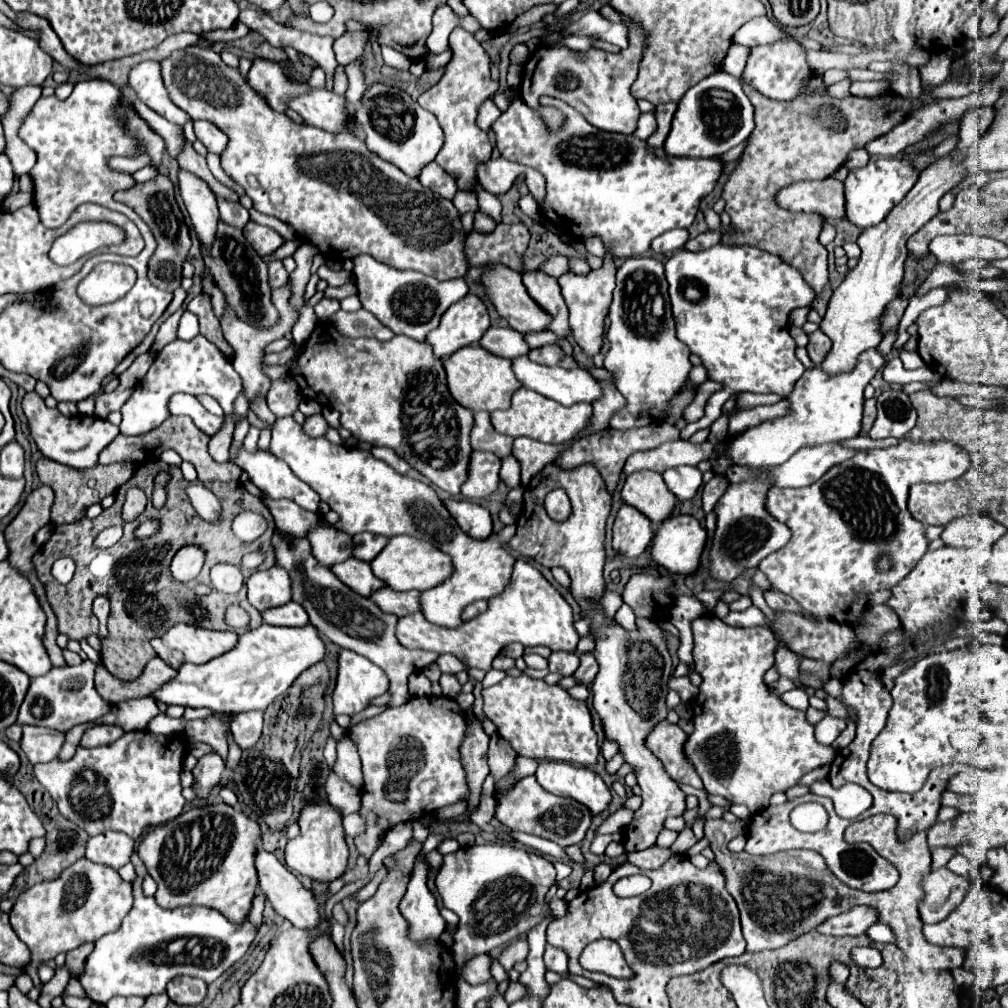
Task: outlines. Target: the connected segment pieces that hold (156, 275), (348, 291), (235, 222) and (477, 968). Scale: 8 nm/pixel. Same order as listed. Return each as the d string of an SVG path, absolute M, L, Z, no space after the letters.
M158 174L156 178L144 182L144 184L136 184L128 190L118 190L114 194L116 202L122 202L126 206L130 206L134 212L138 212L138 216L148 224L148 228L152 230L158 248L154 252L154 256L150 258L150 266L148 266L148 278L152 280L152 284L160 290L168 290L174 292L180 282L182 282L182 262L192 246L190 236L188 236L188 226L184 224L182 212L174 200L174 184L168 180L168 176Z
M350 281L341 287L328 286L324 291L324 297L336 298L340 301L350 295L357 293L358 292L355 283L353 281Z
M216 196L218 200L218 210L220 210L220 218L226 222L226 224L232 224L236 228L242 228L242 224L246 224L250 220L248 216L248 210L240 204L240 202L230 202L226 198L220 198Z
M484 954L484 956L476 956L476 960L470 960L464 968L464 978L470 980L470 984L484 984L492 978L490 974L490 966L492 966L492 956Z

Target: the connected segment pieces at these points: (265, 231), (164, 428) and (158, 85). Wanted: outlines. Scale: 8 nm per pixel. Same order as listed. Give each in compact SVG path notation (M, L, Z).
M252 220L244 226L244 236L260 256L272 254L274 250L278 250L284 244L284 238L276 230L268 228L268 226L260 226Z
M170 416L168 420L164 420L158 428L146 432L146 434L140 434L140 436L124 436L124 434L118 434L102 452L99 454L98 463L100 464L114 464L114 462L132 461L142 464L146 460L150 460L156 452L160 450L166 450L166 448L172 448L176 450L182 460L188 460L196 466L196 472L198 472L198 480L202 482L208 482L208 480L236 480L240 478L242 470L236 468L234 464L218 464L212 460L212 456L208 454L208 436L204 432L200 432L196 428L196 424L188 418L188 416Z
M140 62L130 70L128 76L130 86L134 88L136 96L154 112L164 116L168 122L182 126L188 120L188 114L180 110L166 94L160 76L160 62Z

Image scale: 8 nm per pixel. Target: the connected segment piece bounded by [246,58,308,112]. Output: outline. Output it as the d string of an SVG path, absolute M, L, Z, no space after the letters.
M254 58L246 78L248 84L254 90L258 90L268 100L268 104L278 112L286 112L290 100L308 92L308 84L288 82L286 76L282 76L280 64L266 58Z

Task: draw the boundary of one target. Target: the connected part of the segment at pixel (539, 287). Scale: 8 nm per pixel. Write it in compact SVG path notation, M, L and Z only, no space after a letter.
M526 270L522 274L524 286L528 288L528 294L548 312L552 314L552 324L550 330L560 334L560 336L568 336L570 334L570 326L568 326L568 308L566 302L560 294L560 286L558 280L548 276L542 270Z

